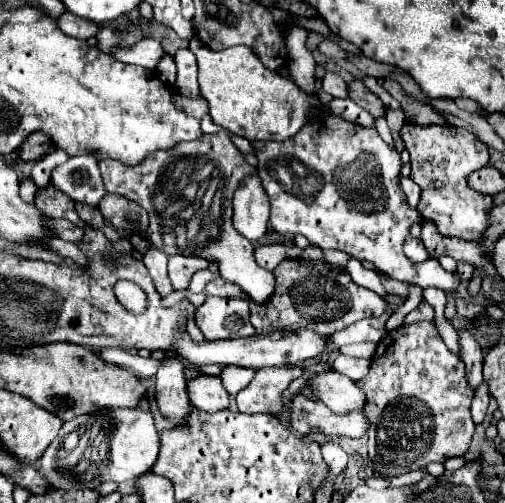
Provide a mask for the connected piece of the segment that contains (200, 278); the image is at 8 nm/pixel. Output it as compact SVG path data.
M209 269L200 270L196 272L190 281L188 290L191 293L196 294L203 292L206 284L211 280L215 279L217 275L219 276L219 273L213 274L212 272L209 271Z

